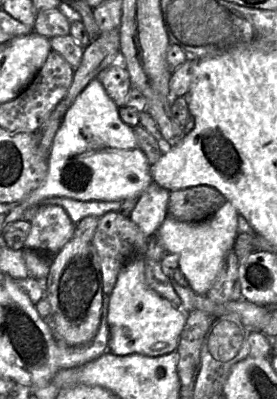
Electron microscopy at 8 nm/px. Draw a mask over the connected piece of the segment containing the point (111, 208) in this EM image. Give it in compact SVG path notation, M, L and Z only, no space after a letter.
M52 197L42 200L37 206L25 211L22 219L30 222L39 207L46 205L61 206L74 224L87 216L101 217L108 212L121 212L122 201L80 201L64 197Z

